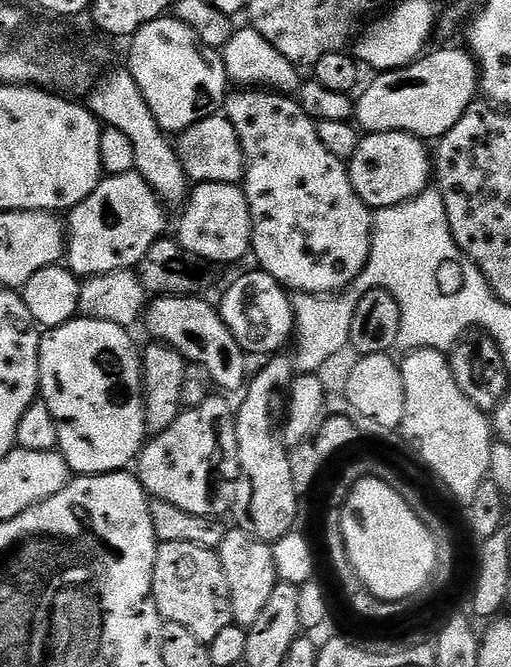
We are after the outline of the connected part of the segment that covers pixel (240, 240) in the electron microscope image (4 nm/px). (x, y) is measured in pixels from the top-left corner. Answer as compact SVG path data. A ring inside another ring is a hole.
M196 184L183 205L180 216L178 243L190 255L212 264L232 264L252 247L252 219L250 206L240 184ZM204 259L204 260L203 260Z

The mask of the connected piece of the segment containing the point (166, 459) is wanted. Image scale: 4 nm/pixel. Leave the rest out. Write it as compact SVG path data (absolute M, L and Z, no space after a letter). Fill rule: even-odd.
M213 394L206 402L202 402L193 408L184 408L174 423L161 432L155 433L140 449L138 457L138 475L140 485L144 487L149 497L170 502L170 506L178 506L178 510L186 510L186 514L198 514L199 516L211 516L212 509L212 487L216 480L223 476L239 473L238 462L238 434L236 433L236 413L233 405L228 405L223 400L225 397Z

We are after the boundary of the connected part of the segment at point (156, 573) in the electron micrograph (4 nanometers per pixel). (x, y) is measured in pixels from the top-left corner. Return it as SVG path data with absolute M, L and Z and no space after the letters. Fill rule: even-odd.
M166 542L156 550L156 561L152 571L152 601L160 612L164 622L178 622L178 626L186 626L194 638L204 644L211 644L226 626L232 623L232 607L230 606L230 590L226 586L226 574L222 574L222 562L219 555L211 548L194 546L190 542Z

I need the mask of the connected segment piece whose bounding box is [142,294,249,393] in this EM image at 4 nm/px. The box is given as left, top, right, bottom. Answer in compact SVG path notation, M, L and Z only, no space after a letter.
M196 294L156 296L142 317L143 327L148 327L153 341L169 344L174 350L178 350L178 354L182 354L189 364L200 364L210 370L210 378L217 389L225 388L220 389L225 393L239 393L245 387L246 377L249 375L248 364L244 361L246 353L238 346L234 334L230 334L230 330L222 322L219 311L198 297Z

